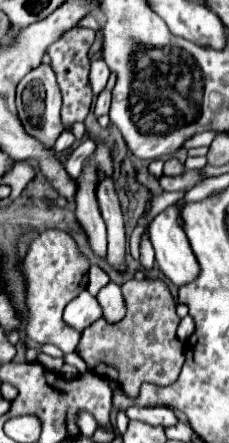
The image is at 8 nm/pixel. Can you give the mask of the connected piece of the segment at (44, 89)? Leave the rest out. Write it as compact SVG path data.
M40 64L36 70L28 72L28 76L24 76L16 88L18 118L20 118L26 134L36 138L44 148L50 148L50 150L54 150L58 136L64 132L64 124L60 120L60 104L62 104L62 96L60 96L60 88L56 84L54 70L46 64Z

